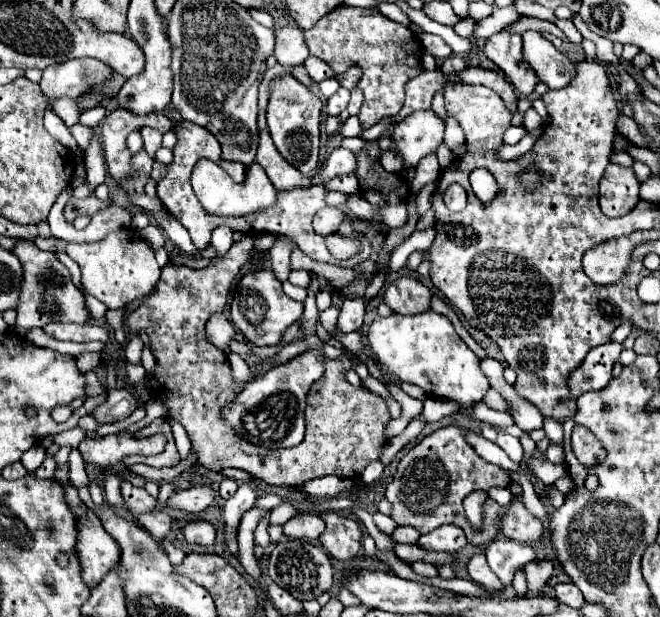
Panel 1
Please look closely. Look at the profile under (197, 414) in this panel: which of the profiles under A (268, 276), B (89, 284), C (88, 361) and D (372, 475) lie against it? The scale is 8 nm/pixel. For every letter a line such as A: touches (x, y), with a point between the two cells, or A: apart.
A: touches (229, 300)
B: touches (155, 284)
C: apart
D: touches (365, 467)

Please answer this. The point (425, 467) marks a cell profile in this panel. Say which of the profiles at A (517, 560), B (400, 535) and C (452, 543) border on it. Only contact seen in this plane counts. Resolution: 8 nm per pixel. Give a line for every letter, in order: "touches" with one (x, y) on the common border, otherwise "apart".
A: touches (492, 539)
B: touches (412, 526)
C: touches (449, 524)

